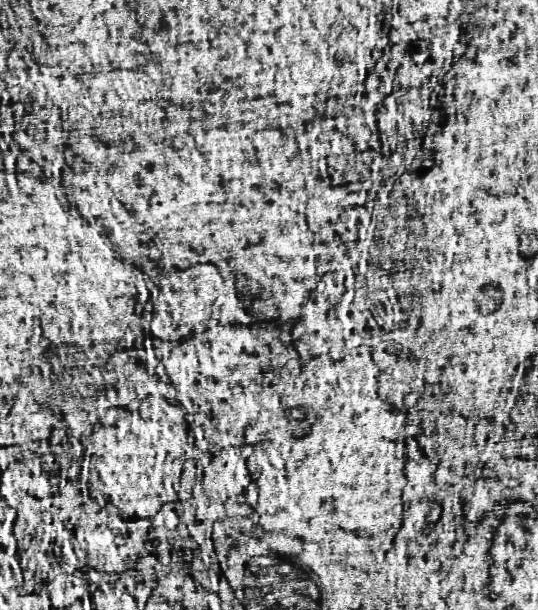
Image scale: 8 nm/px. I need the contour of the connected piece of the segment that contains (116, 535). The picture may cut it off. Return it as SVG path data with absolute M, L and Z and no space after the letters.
M108 507L96 517L90 517L86 511L80 511L80 515L72 521L72 531L74 531L72 545L78 565L90 565L98 571L118 575L122 571L136 569L138 559L148 551L148 537L154 533L154 525L150 519L144 517L124 519L116 513L114 507Z

